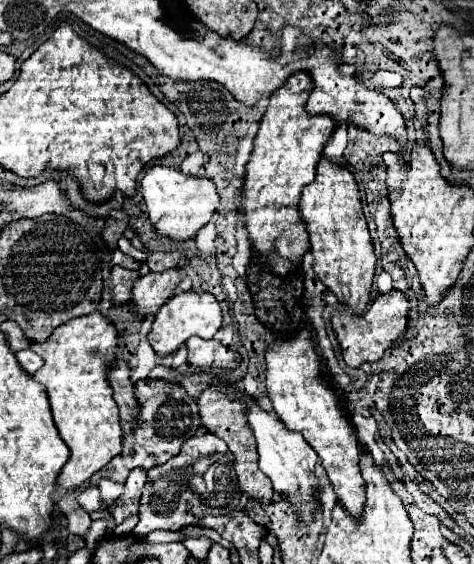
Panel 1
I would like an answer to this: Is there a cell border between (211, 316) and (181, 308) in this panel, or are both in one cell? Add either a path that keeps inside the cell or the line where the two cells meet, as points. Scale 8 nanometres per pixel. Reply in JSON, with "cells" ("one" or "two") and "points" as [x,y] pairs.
{"cells":"one","points":[[196,309]]}

